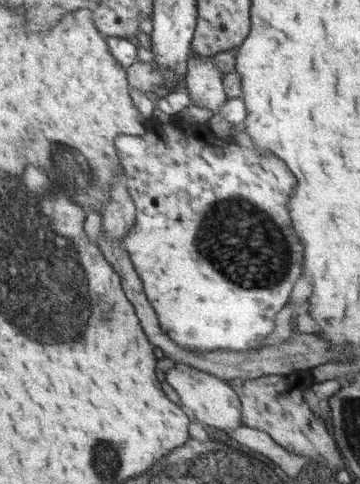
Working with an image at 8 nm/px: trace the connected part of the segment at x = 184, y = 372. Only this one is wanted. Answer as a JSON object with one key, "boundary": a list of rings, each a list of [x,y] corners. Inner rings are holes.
{"boundary":[[[180,364],[165,371],[162,379],[168,381],[175,388],[183,405],[190,409],[195,417],[204,424],[226,432],[243,427],[241,398],[234,388],[221,378]]]}

